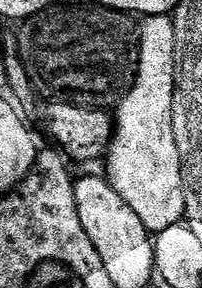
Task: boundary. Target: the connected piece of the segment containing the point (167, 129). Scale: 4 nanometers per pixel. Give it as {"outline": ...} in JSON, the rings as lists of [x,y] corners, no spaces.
{"outline":[[[149,20],[143,26],[137,79],[115,110],[113,143],[109,146],[107,177],[131,204],[131,212],[150,232],[178,225],[185,216],[185,189],[181,179],[181,153],[175,148],[171,104],[175,92],[175,28],[169,20]]]}

